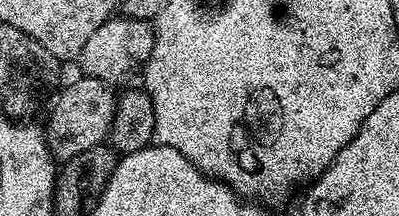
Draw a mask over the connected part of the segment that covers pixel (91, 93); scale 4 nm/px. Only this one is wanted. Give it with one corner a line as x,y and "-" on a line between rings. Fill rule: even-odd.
79,76
76,82
71,82
59,94
51,115
45,121
47,146
56,159
66,160
73,156
81,156
81,152
89,152
89,148
104,145
108,141
117,94
108,83

